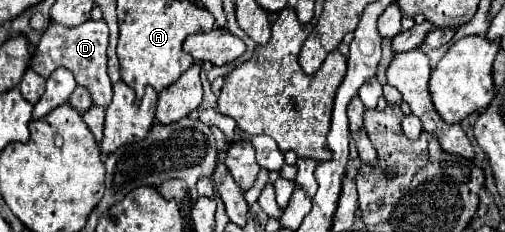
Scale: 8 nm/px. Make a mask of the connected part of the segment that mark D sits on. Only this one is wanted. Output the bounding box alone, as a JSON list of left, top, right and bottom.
[30,19,112,107]

